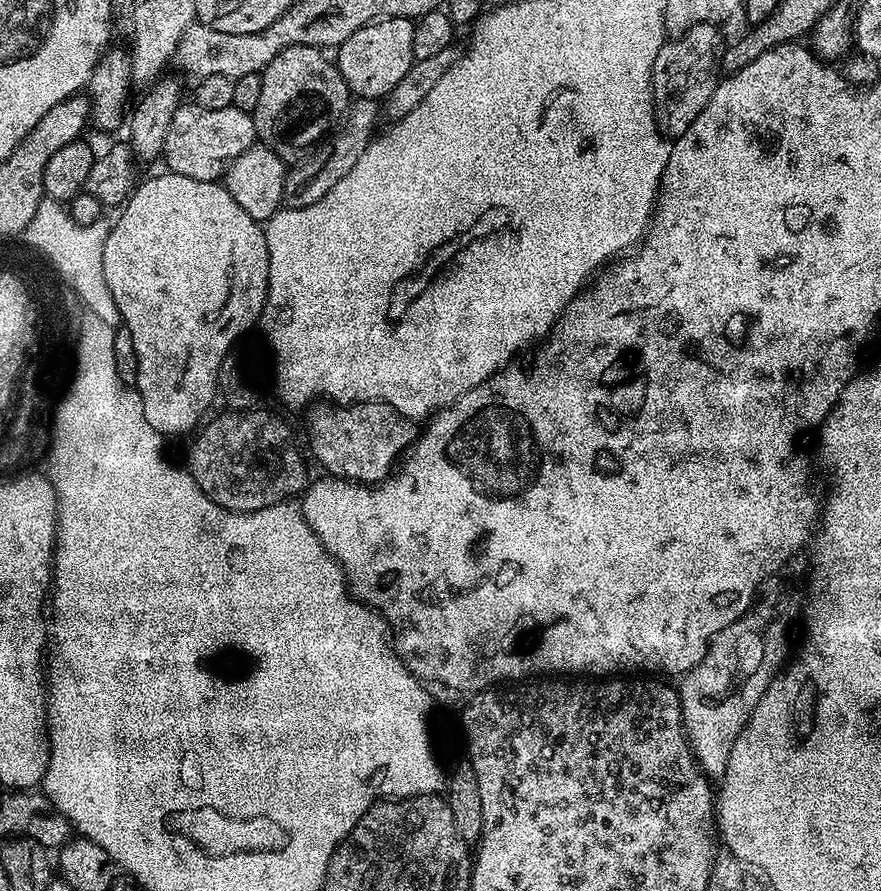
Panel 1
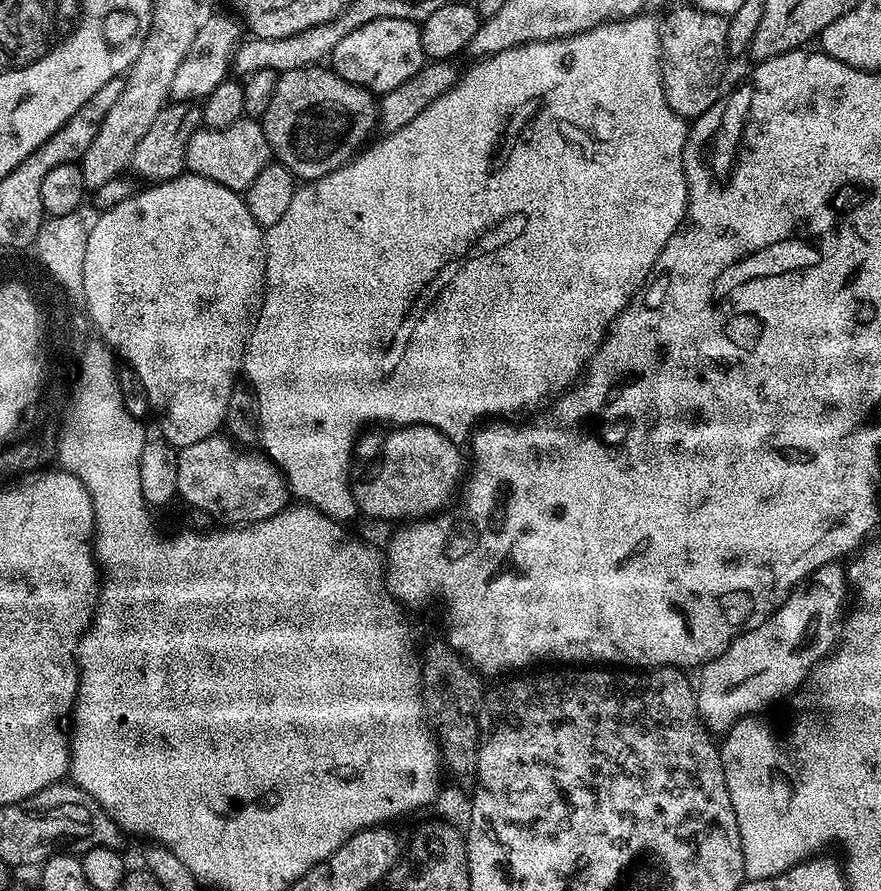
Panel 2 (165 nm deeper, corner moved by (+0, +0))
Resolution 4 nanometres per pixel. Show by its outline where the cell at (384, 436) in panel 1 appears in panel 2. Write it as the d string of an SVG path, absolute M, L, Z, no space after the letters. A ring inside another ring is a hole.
M409 424L394 432L392 448L388 444L380 448L380 465L376 473L369 480L360 480L357 484L355 481L350 495L361 513L376 520L406 522L431 517L453 499L466 468L465 457L464 460L460 457L457 441L428 424Z

